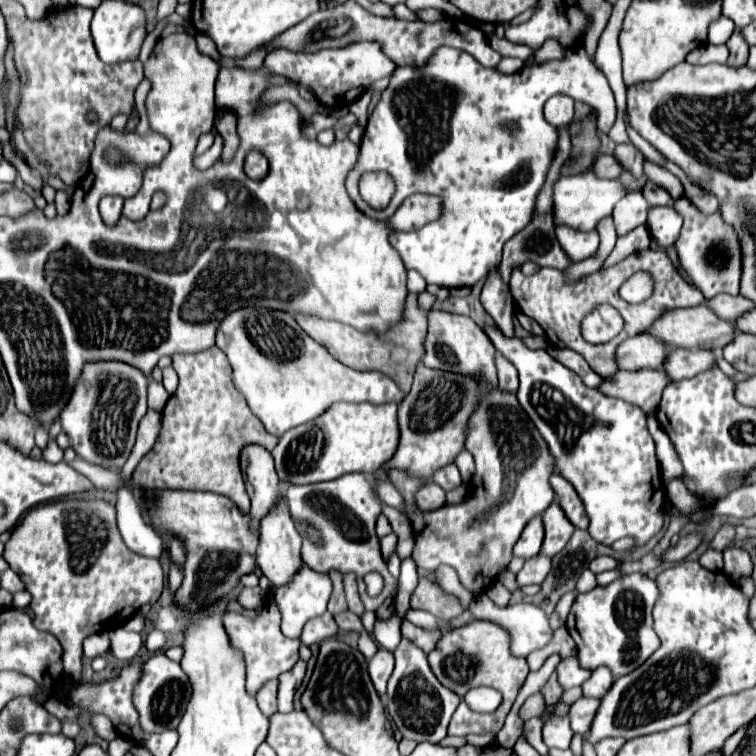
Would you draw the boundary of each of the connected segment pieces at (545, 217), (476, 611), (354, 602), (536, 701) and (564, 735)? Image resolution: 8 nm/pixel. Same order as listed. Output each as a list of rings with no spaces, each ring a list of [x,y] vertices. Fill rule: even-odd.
[[[542,190],[538,204],[536,204],[536,214],[532,216],[532,222],[518,234],[514,236],[510,242],[506,242],[506,256],[504,256],[504,264],[508,264],[506,268],[506,278],[512,272],[512,266],[522,266],[524,262],[536,262],[540,266],[554,266],[554,268],[568,268],[572,266],[572,260],[568,260],[568,254],[560,248],[560,242],[556,240],[556,224],[554,224],[554,198],[550,198],[548,192]]]
[[[480,594],[480,596],[476,596],[472,600],[470,612],[472,612],[474,620],[490,620],[490,622],[496,622],[496,624],[504,626],[510,632],[510,636],[512,636],[510,648],[512,648],[512,654],[516,654],[516,656],[528,656],[530,652],[544,648],[554,636],[554,630],[550,628],[550,622],[548,622],[548,616],[544,614],[542,608],[536,608],[534,604],[522,602],[522,604],[500,608],[486,594]]]
[[[347,574],[343,582],[348,608],[360,617],[364,612],[364,607],[359,597],[356,575]]]
[[[532,694],[532,696],[522,704],[522,708],[520,708],[520,718],[522,718],[522,720],[530,720],[530,718],[534,718],[534,716],[544,714],[544,710],[546,710],[546,700],[544,700],[544,696],[542,696],[542,694]]]
[[[552,718],[542,726],[542,740],[548,748],[568,748],[572,736],[568,718]]]

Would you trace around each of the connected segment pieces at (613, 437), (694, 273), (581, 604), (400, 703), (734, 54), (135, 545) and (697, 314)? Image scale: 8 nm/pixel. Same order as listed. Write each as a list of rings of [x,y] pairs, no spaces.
[[[494,324],[484,326],[484,332],[492,340],[498,352],[502,352],[512,364],[518,368],[520,374],[520,388],[518,400],[542,438],[552,452],[554,470],[562,478],[566,478],[574,490],[578,492],[580,500],[584,502],[586,514],[590,518],[588,532],[599,543],[610,546],[621,538],[634,538],[634,546],[626,552],[632,554],[636,548],[642,548],[654,538],[664,526],[664,500],[666,488],[660,476],[660,464],[656,458],[656,444],[646,428],[646,414],[624,400],[602,396],[596,388],[584,386],[584,382],[566,366],[556,362],[546,350],[530,350],[520,338],[508,340]]]
[[[680,196],[678,200],[674,200],[672,206],[684,218],[680,238],[674,244],[684,272],[690,276],[694,286],[698,286],[708,300],[722,292],[736,296],[740,292],[740,276],[742,276],[742,246],[740,246],[740,236],[736,228],[726,224],[720,212],[714,212],[708,216],[702,214],[688,200],[688,196]]]
[[[628,574],[608,586],[596,586],[594,590],[586,592],[586,594],[578,594],[570,616],[574,618],[574,628],[576,628],[576,636],[578,636],[578,662],[582,668],[586,670],[596,670],[598,666],[608,666],[610,672],[614,674],[614,678],[626,676],[628,672],[634,672],[636,668],[640,668],[640,664],[644,664],[652,652],[656,652],[656,648],[660,648],[660,638],[654,632],[654,624],[652,624],[652,608],[656,604],[660,596],[660,590],[656,586],[654,580],[650,580],[644,574]]]
[[[402,640],[400,646],[394,652],[396,668],[392,672],[392,678],[388,682],[388,714],[392,716],[394,724],[400,728],[404,738],[416,740],[416,742],[440,742],[442,734],[448,730],[448,722],[460,704],[460,698],[456,698],[456,692],[444,688],[436,676],[432,674],[426,654],[416,648],[412,642]]]
[[[740,28],[734,30],[734,34],[730,36],[730,40],[728,40],[726,46],[728,46],[728,50],[730,50],[730,60],[728,60],[730,66],[746,64],[746,58],[748,58],[748,44],[746,44],[746,40],[744,40]]]
[[[126,484],[118,494],[116,516],[118,516],[118,530],[132,552],[146,550],[150,556],[160,558],[164,550],[162,538],[150,524],[146,524],[146,518],[142,516],[142,508],[136,504],[130,484]]]
[[[700,304],[694,308],[680,308],[680,310],[668,310],[660,322],[652,324],[648,330],[652,336],[660,336],[660,340],[668,342],[668,346],[684,346],[684,348],[708,348],[708,350],[720,350],[724,344],[732,342],[738,334],[738,328],[730,320],[720,320],[708,304]]]

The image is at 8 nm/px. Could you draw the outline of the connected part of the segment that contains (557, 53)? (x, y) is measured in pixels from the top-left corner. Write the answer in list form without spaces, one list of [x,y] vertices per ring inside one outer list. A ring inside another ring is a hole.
[[[548,40],[540,50],[534,54],[534,62],[542,64],[548,60],[564,60],[564,48],[556,40]]]

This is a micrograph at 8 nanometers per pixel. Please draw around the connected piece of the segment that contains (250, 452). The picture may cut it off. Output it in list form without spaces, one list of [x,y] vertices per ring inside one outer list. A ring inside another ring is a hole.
[[[250,446],[244,448],[244,458],[246,458],[244,478],[252,502],[250,528],[255,530],[266,512],[284,498],[284,492],[282,492],[282,480],[276,474],[274,460],[268,450],[260,446]]]

